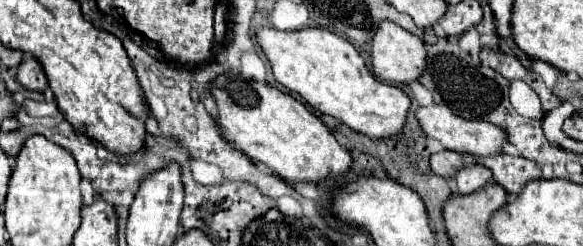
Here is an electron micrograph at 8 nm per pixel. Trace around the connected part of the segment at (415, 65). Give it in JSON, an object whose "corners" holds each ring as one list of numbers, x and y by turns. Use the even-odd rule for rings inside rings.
{"corners":[[381,21,377,25,377,31,373,33,369,41,369,55,371,55,371,69,373,73,383,81,395,81,395,83,409,83,415,81,423,69,425,69,425,45,423,41,399,27,391,21]]}

